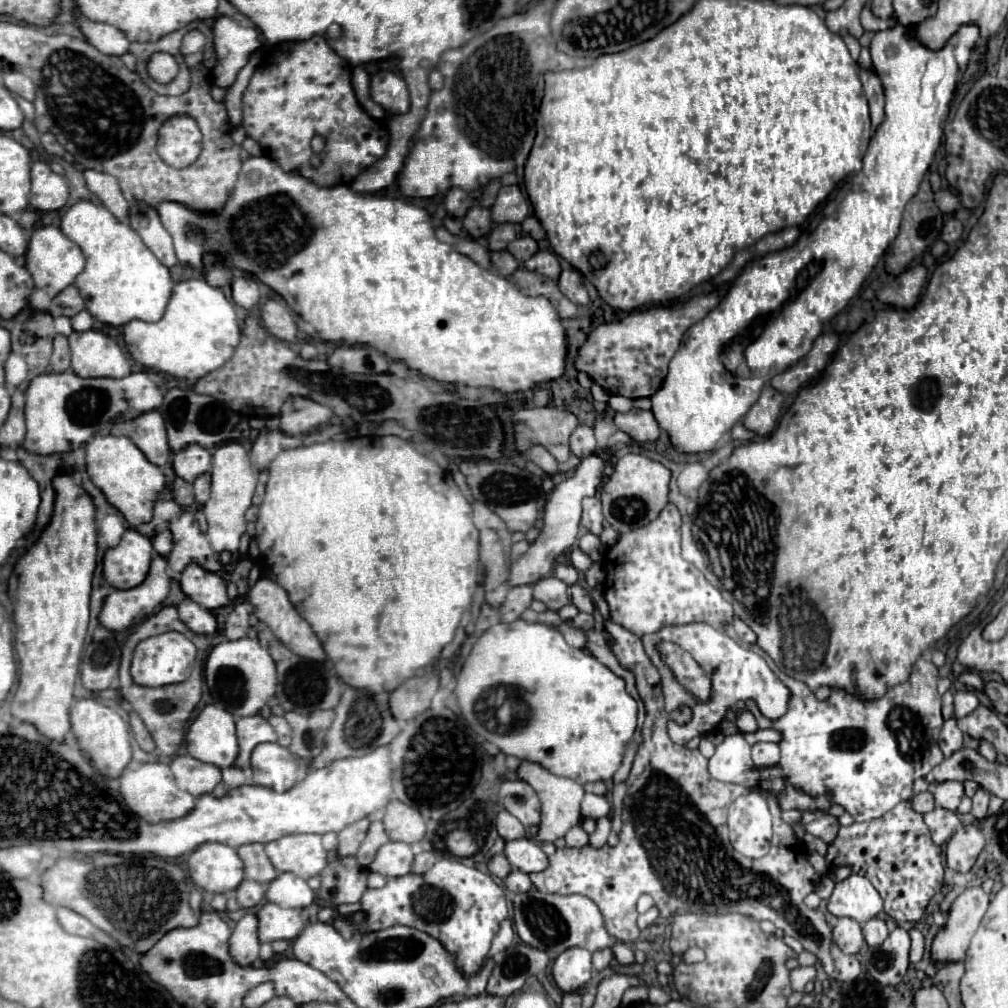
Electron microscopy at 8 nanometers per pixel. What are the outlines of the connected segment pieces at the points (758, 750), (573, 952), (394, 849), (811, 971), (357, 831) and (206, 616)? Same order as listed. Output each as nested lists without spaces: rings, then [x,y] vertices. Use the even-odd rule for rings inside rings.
[[[759,742],[753,746],[753,762],[757,768],[775,766],[779,762],[779,746],[771,742]]]
[[[571,948],[555,960],[553,978],[563,992],[575,992],[591,980],[591,970],[591,952],[583,948]]]
[[[387,842],[387,846],[379,848],[379,854],[371,862],[369,870],[379,872],[387,878],[391,876],[405,876],[411,872],[413,866],[413,852],[411,846],[405,842]]]
[[[809,966],[809,968],[797,968],[797,970],[791,970],[791,988],[795,992],[803,992],[805,984],[809,980],[815,978],[815,968]]]
[[[363,818],[359,822],[353,822],[351,826],[343,828],[339,832],[339,846],[337,846],[337,854],[339,856],[355,856],[365,834],[369,828],[369,818]]]
[[[183,598],[177,606],[179,610],[179,618],[189,626],[189,630],[197,632],[197,634],[213,634],[217,628],[215,618],[211,616],[211,612],[203,606],[199,606],[197,602],[191,602],[191,598]]]

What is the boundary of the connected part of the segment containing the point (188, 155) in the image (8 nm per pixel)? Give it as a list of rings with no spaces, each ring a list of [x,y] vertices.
[[[175,116],[159,130],[157,152],[163,162],[173,168],[193,164],[201,154],[201,132],[197,122],[189,116]]]

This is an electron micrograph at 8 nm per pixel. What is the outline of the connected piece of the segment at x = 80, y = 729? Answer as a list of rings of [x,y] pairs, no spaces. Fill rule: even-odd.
[[[87,698],[77,700],[71,708],[71,732],[75,734],[81,750],[85,750],[93,762],[93,766],[107,778],[119,778],[125,766],[131,762],[131,742],[129,742],[129,726],[123,718],[109,706],[99,700]]]

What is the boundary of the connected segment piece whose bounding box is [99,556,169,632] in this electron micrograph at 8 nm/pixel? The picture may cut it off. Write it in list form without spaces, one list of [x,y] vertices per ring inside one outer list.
[[[153,556],[151,560],[151,568],[149,568],[149,574],[147,578],[131,588],[131,590],[115,590],[111,592],[105,602],[103,602],[103,608],[99,612],[99,624],[103,628],[107,628],[109,632],[125,632],[133,626],[137,626],[139,622],[143,622],[147,616],[151,616],[155,612],[155,608],[165,600],[165,596],[169,594],[169,576],[165,572],[165,566],[167,566],[167,560],[161,558],[161,556]]]

